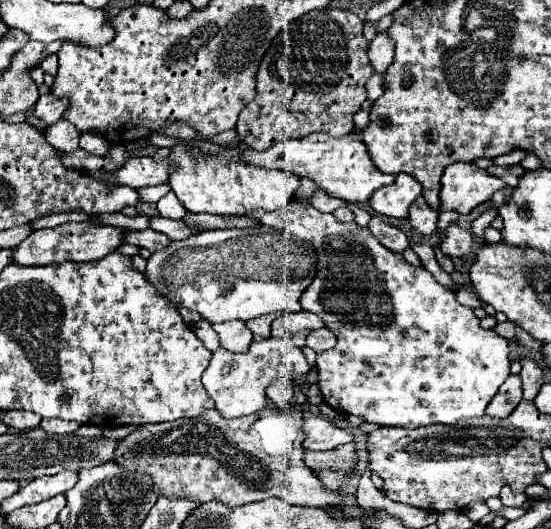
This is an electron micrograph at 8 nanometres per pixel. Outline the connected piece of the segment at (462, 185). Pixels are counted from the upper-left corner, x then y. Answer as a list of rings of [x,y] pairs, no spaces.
[[[455,162],[441,178],[441,210],[469,214],[475,206],[491,200],[493,194],[503,188],[505,182],[501,178],[477,168],[473,162]]]

